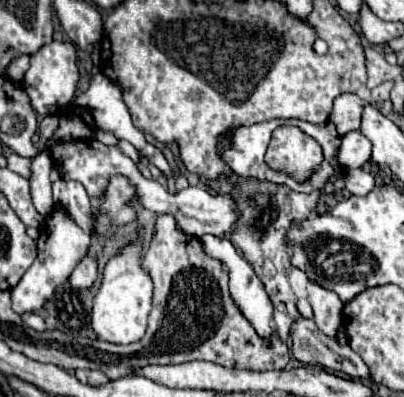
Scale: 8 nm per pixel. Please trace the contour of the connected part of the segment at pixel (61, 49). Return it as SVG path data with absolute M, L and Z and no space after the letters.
M57 40L45 44L35 54L29 56L29 68L23 74L23 88L27 90L31 104L35 112L39 112L39 116L57 116L71 102L79 80L79 70L75 60L77 60L75 46L71 42L57 42Z

